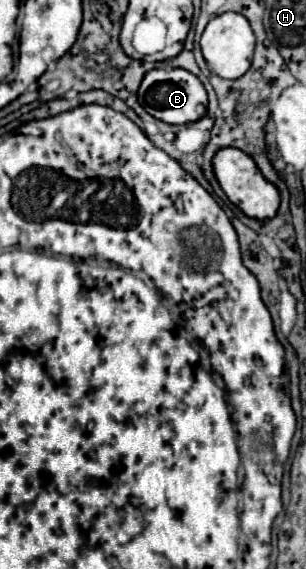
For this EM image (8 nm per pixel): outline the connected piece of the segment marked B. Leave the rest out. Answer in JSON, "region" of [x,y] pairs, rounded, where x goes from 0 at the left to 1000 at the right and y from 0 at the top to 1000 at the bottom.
{"region":[[[500,120],[474,130],[454,162],[454,183],[507,207],[546,218],[624,218],[670,204],[676,193],[676,162],[650,137],[598,120]]]}

